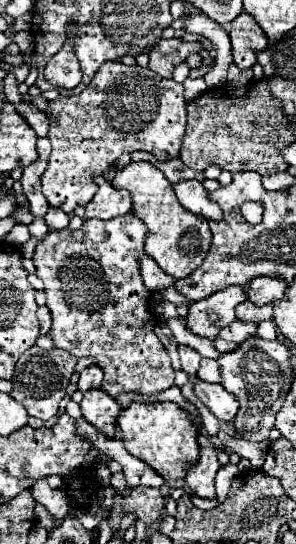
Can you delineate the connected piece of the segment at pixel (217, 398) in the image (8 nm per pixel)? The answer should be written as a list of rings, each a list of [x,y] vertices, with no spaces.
[[[199,379],[195,383],[195,395],[223,423],[233,421],[233,417],[237,415],[237,409],[239,409],[237,399],[233,399],[233,395],[229,395],[217,383],[207,383],[207,381]]]

